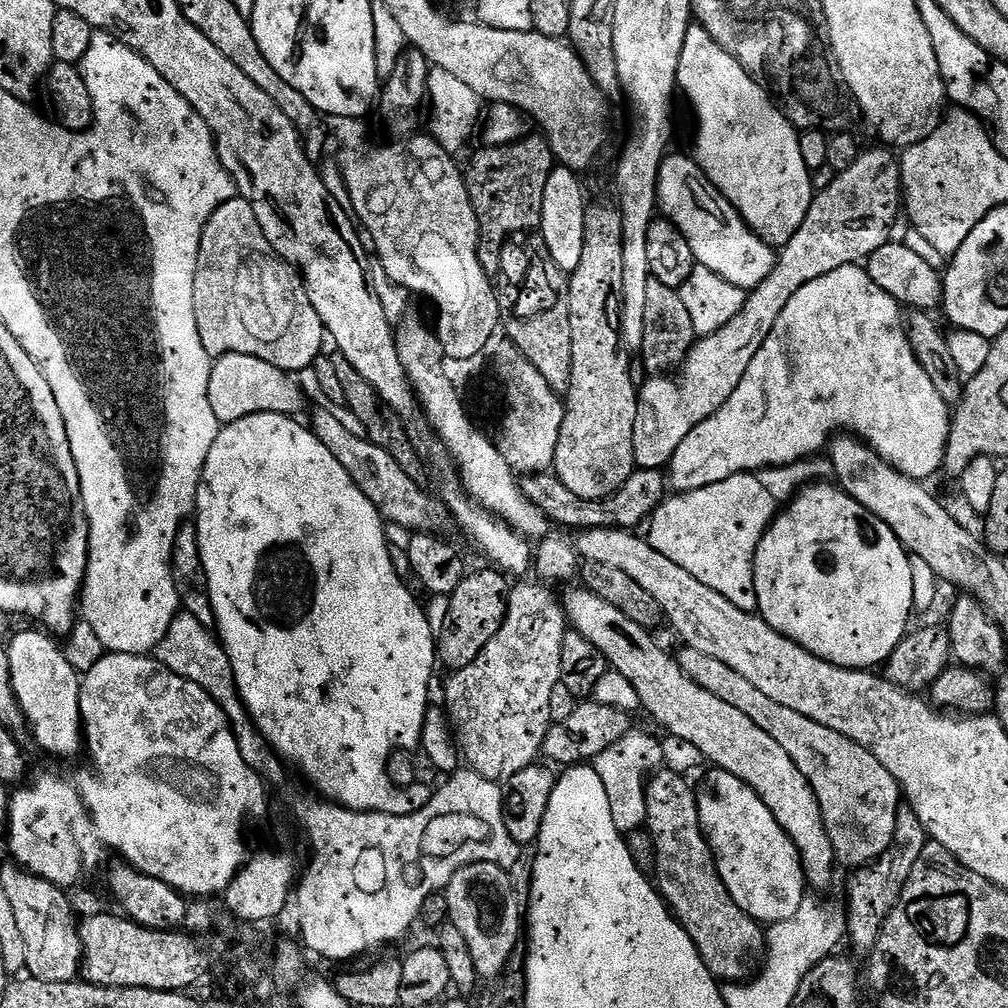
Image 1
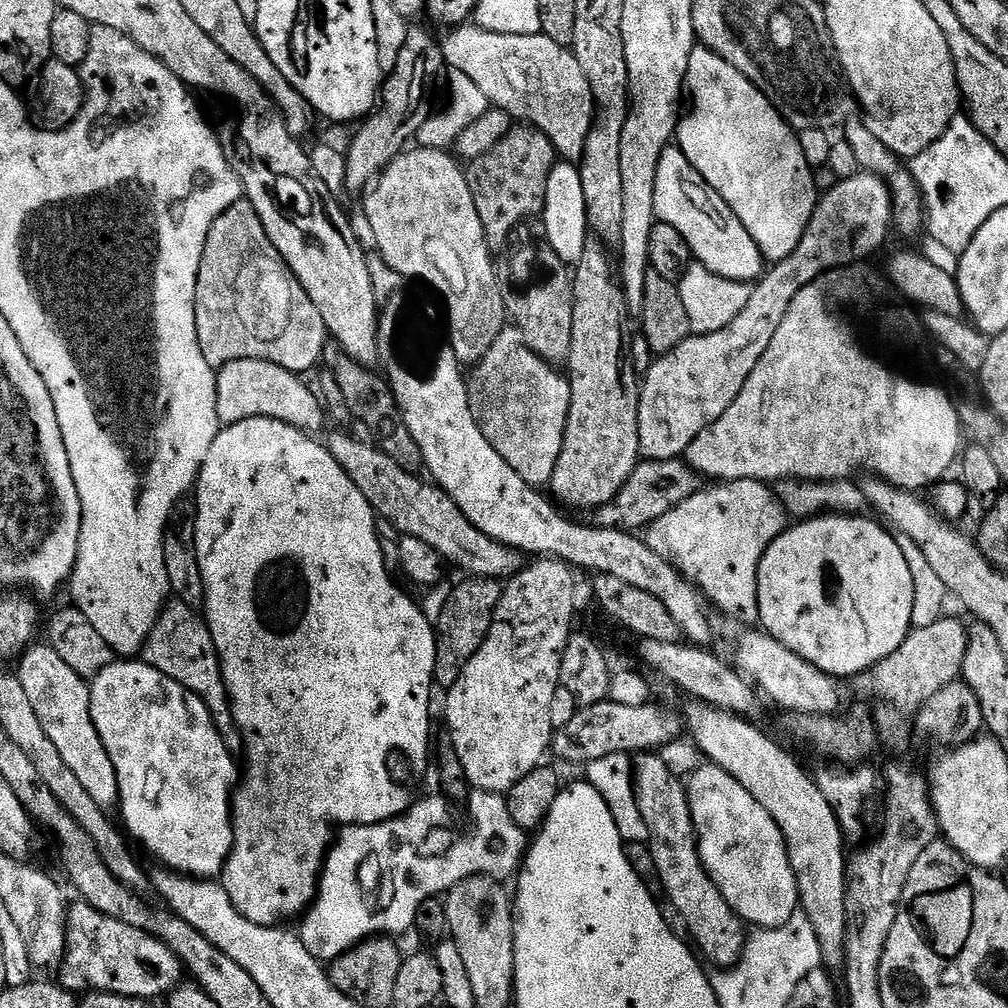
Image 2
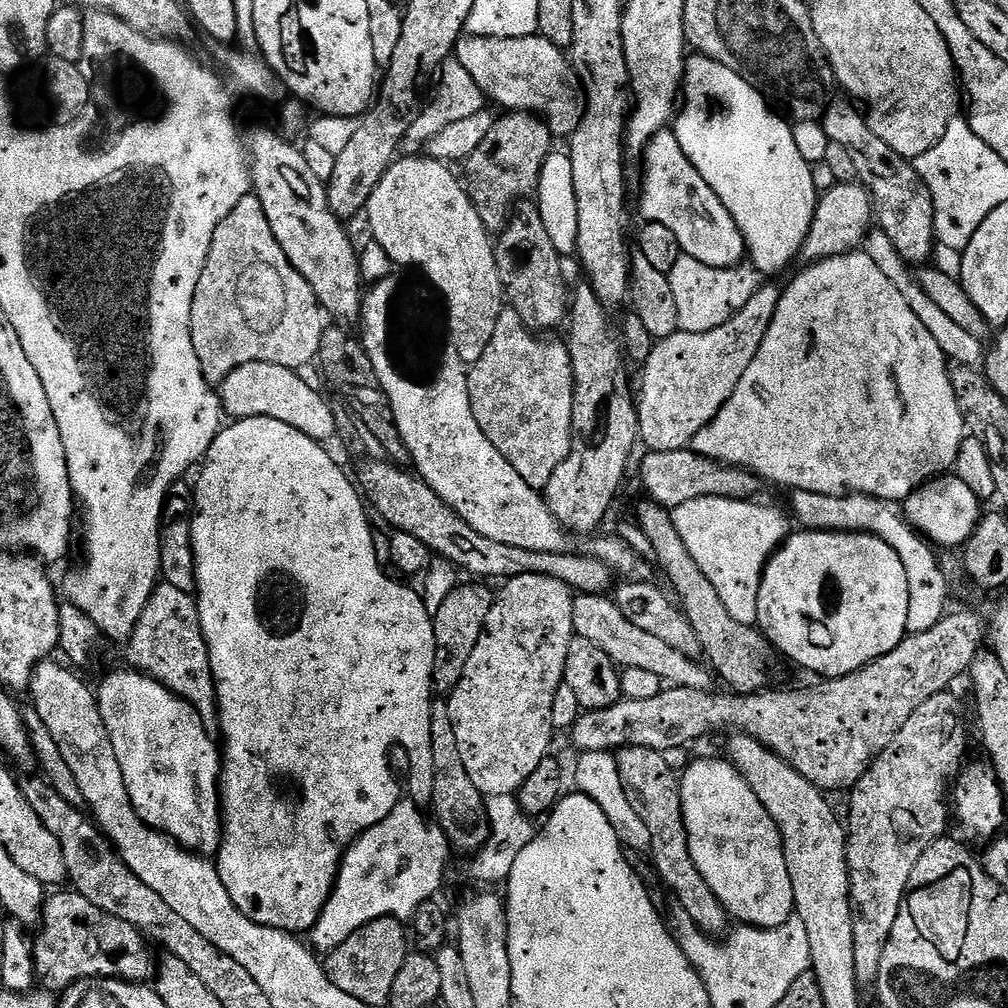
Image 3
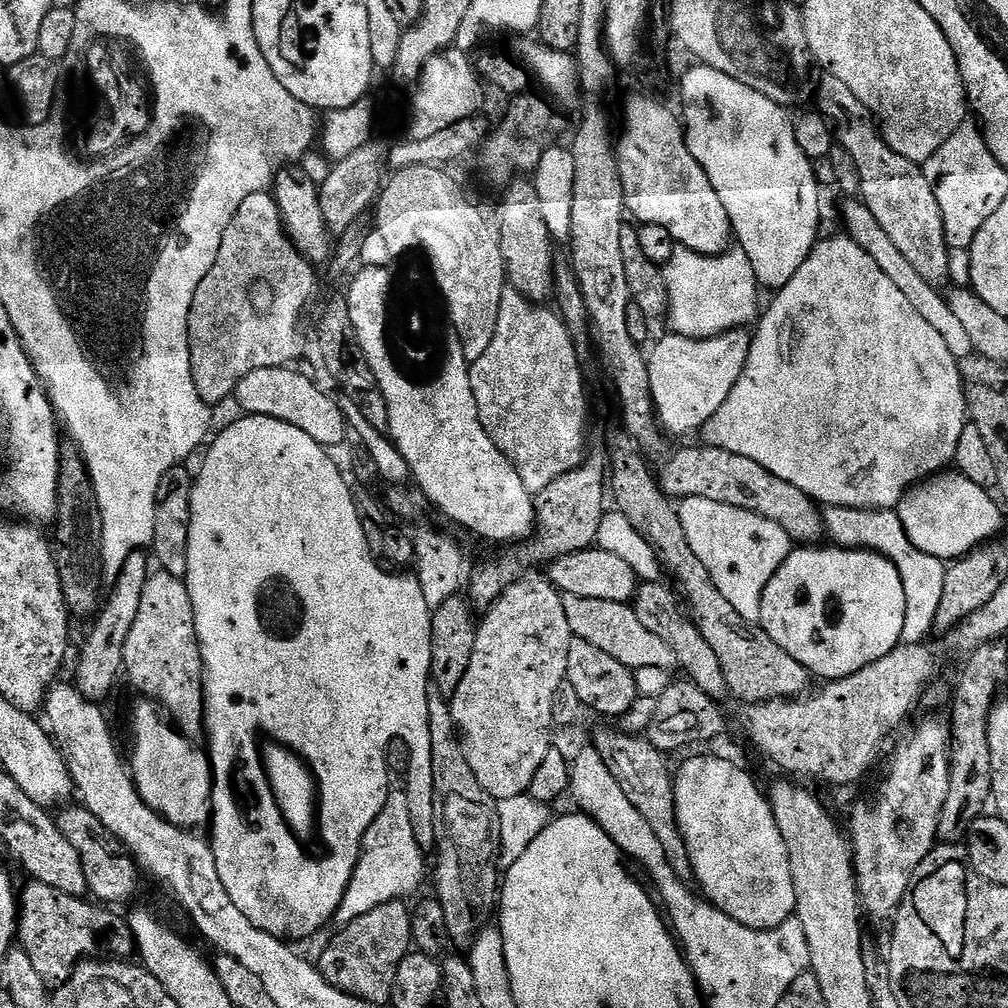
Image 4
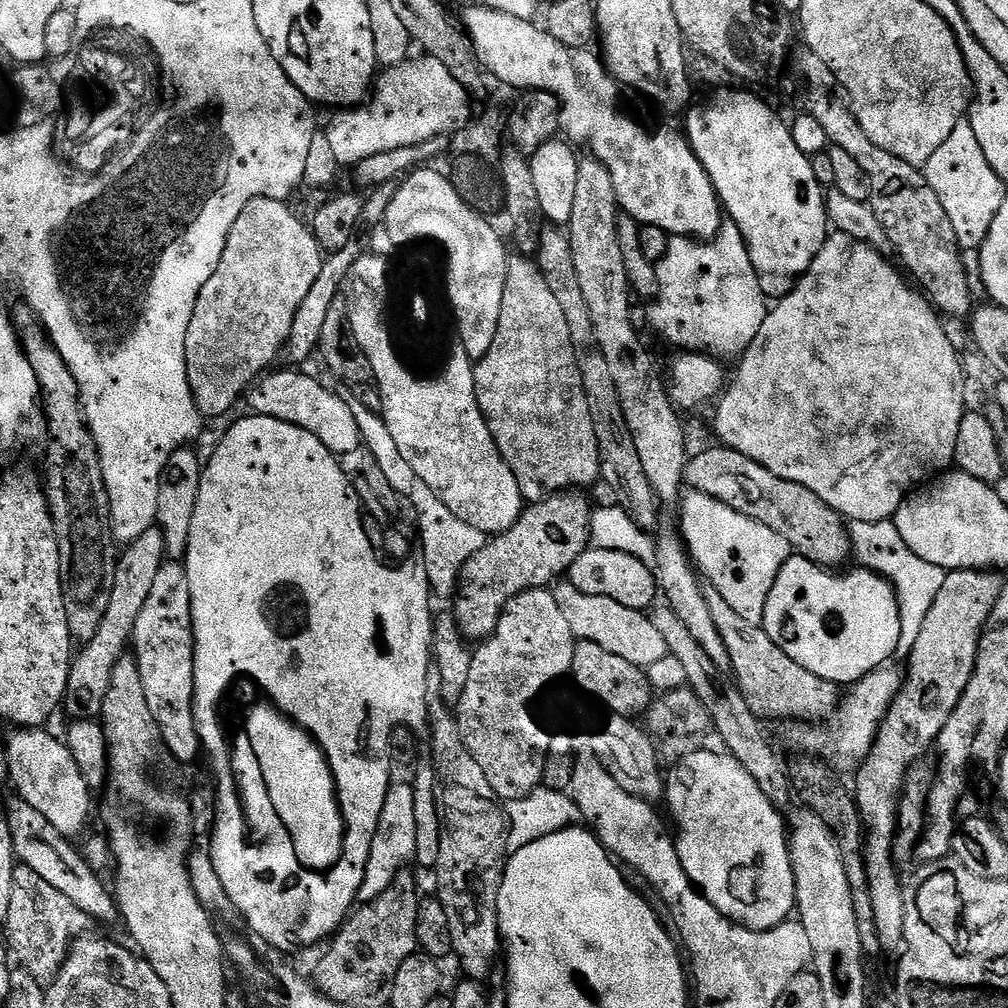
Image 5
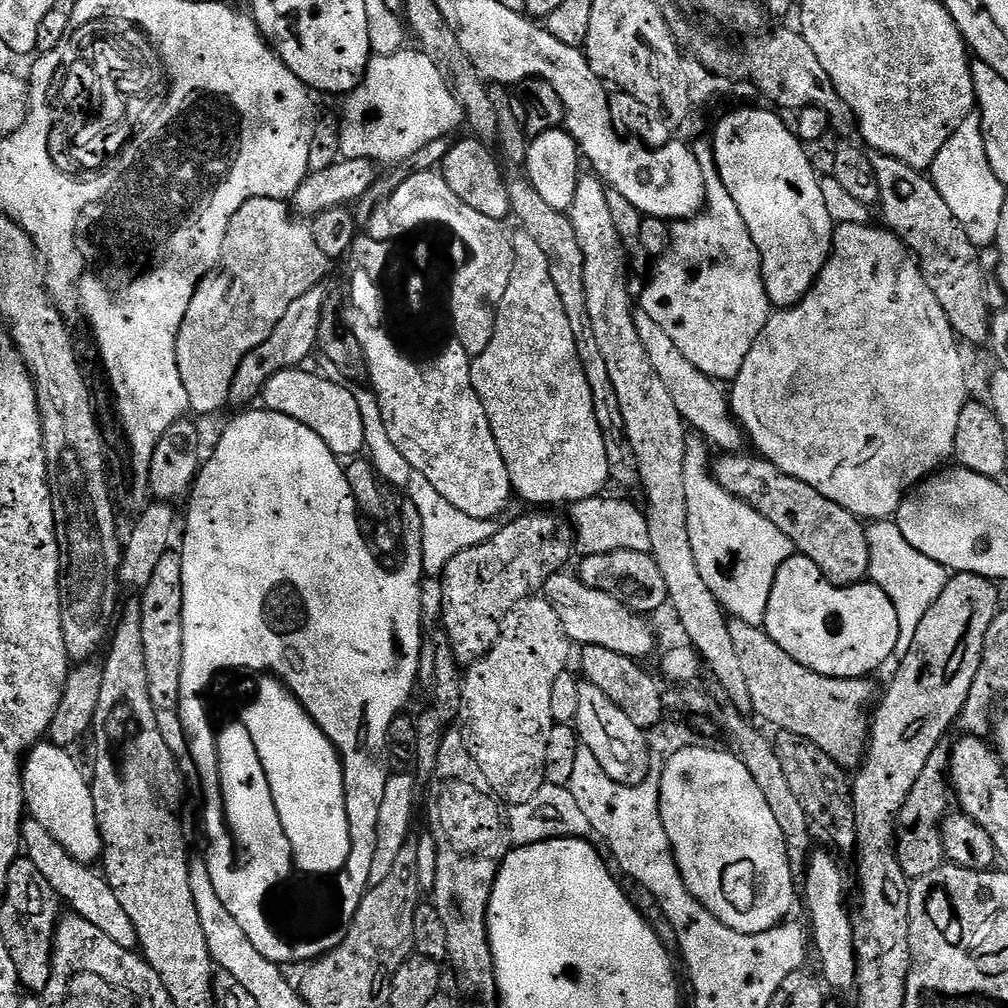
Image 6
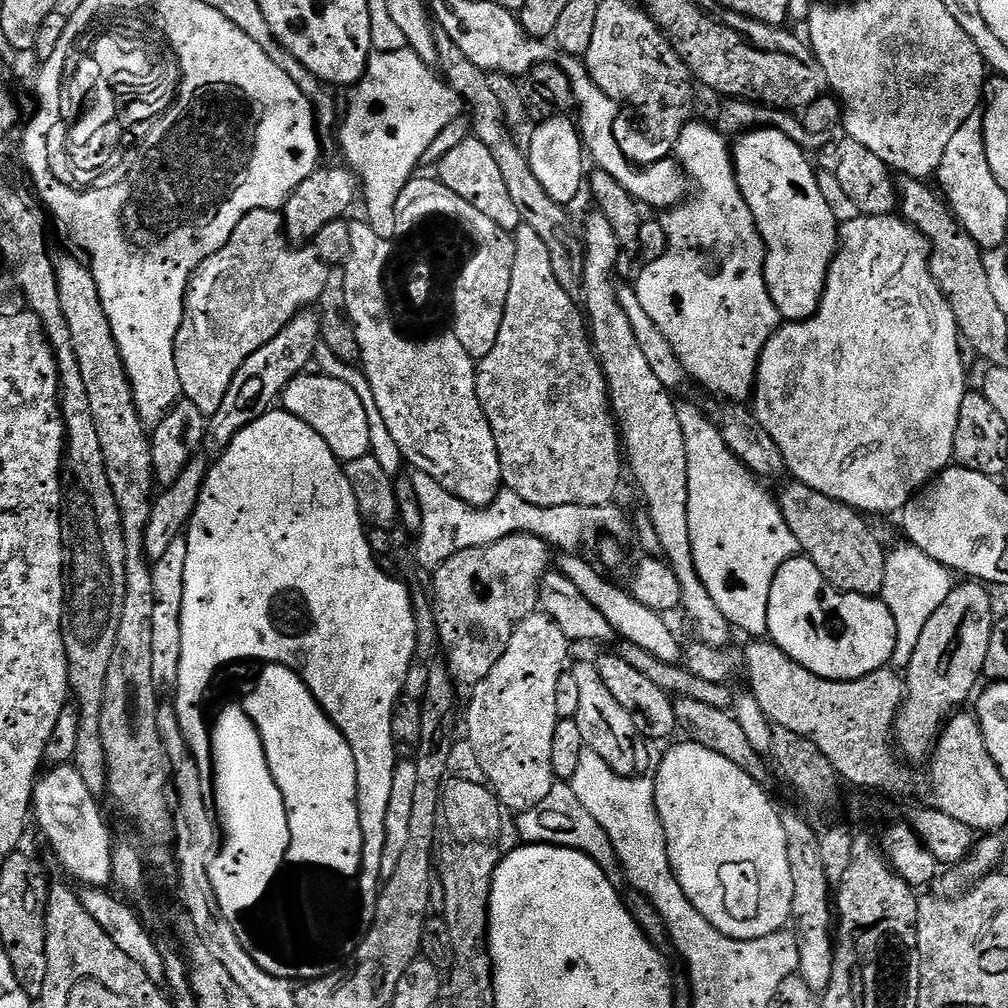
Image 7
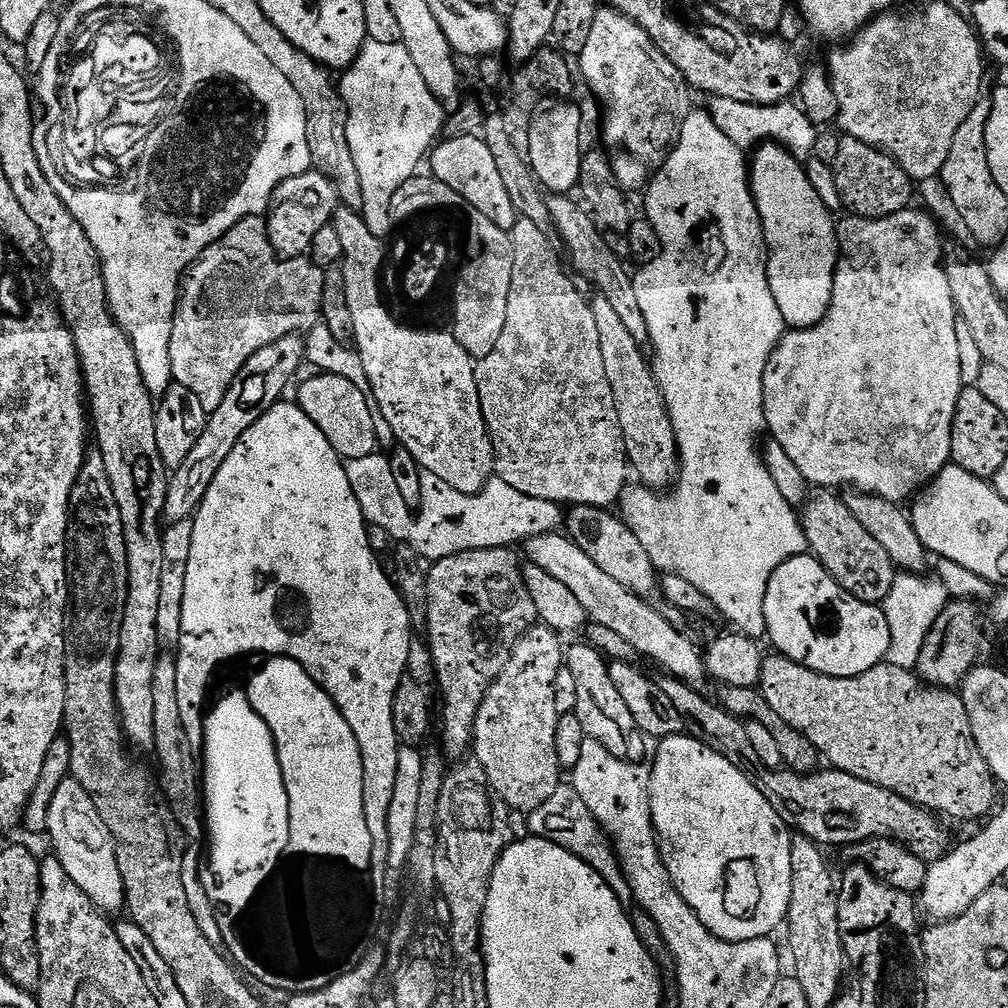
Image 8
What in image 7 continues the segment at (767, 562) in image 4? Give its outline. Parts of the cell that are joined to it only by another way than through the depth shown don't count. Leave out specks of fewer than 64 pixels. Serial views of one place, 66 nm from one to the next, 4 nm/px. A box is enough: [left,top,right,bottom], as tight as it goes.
[678,403,800,638]

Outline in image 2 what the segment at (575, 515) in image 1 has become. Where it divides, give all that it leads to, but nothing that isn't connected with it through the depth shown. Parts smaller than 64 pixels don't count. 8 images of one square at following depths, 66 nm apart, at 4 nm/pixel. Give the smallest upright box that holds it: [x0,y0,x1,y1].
[595,459,702,532]

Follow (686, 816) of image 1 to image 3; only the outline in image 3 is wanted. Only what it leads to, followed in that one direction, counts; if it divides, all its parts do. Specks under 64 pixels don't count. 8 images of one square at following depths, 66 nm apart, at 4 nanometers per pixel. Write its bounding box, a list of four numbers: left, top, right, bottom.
[615,748,730,934]

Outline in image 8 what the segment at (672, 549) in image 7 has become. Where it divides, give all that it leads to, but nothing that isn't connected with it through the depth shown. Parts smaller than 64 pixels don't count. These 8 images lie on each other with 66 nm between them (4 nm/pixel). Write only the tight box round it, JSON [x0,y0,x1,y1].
[590,294,680,489]

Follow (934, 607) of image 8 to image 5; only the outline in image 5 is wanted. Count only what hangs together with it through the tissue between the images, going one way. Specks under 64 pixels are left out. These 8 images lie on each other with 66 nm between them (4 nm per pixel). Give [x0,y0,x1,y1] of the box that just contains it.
[848,520,945,658]

